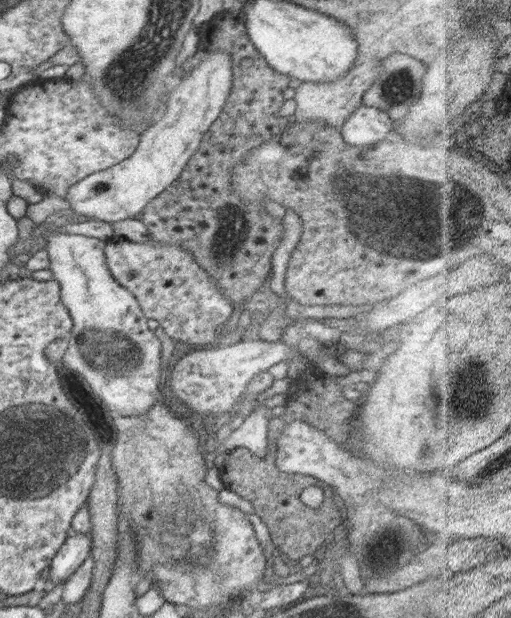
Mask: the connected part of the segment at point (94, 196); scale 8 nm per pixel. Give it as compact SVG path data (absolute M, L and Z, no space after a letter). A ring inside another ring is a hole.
M216 47L216 49L210 49L210 51L206 51L204 55L202 55L202 59L188 71L188 75L180 78L180 85L176 85L172 91L168 92L169 97L167 100L167 105L165 108L165 112L162 113L161 119L158 122L152 123L152 125L148 126L146 130L143 130L141 133L141 139L138 141L138 146L135 148L135 151L132 153L132 156L125 158L122 162L115 164L112 167L108 167L106 170L102 170L100 172L92 173L90 176L87 176L86 179L80 180L76 182L76 184L72 185L71 188L68 188L68 196L66 196L65 200L68 201L69 207L74 213L81 216L81 219L88 220L96 220L96 221L104 221L106 223L114 223L120 222L126 219L132 219L136 214L140 214L144 207L148 203L152 201L152 199L156 198L160 193L164 192L168 186L172 185L176 179L180 176L180 172L184 166L188 164L188 161L192 158L192 155L198 147L200 146L200 142L202 142L202 136L208 132L208 128L216 122L216 119L222 114L222 112L226 109L228 104L229 94L231 93L231 86L233 83L233 72L232 72L232 59L231 53L227 52L227 49Z

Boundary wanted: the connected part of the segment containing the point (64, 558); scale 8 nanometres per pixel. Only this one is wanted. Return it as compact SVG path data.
M71 533L42 574L45 580L42 591L49 592L60 581L66 580L89 557L91 544L91 534Z

